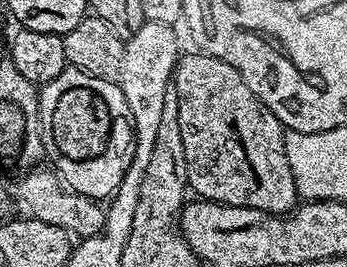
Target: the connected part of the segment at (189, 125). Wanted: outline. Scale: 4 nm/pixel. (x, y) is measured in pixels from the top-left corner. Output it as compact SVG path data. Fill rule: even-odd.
M192 51L180 58L171 88L179 99L179 131L183 135L183 152L187 155L189 189L200 200L218 201L220 205L251 207L268 213L292 213L299 204L291 163L285 154L286 128L280 119L247 87L243 75L231 63L215 59L203 51Z

